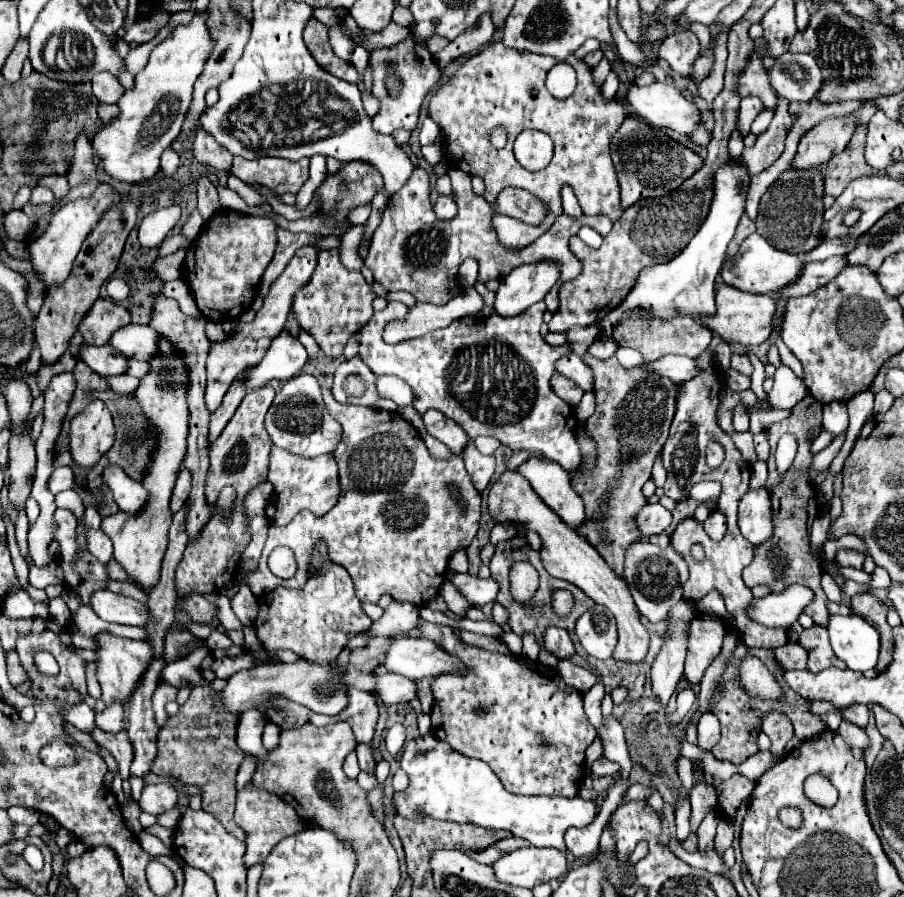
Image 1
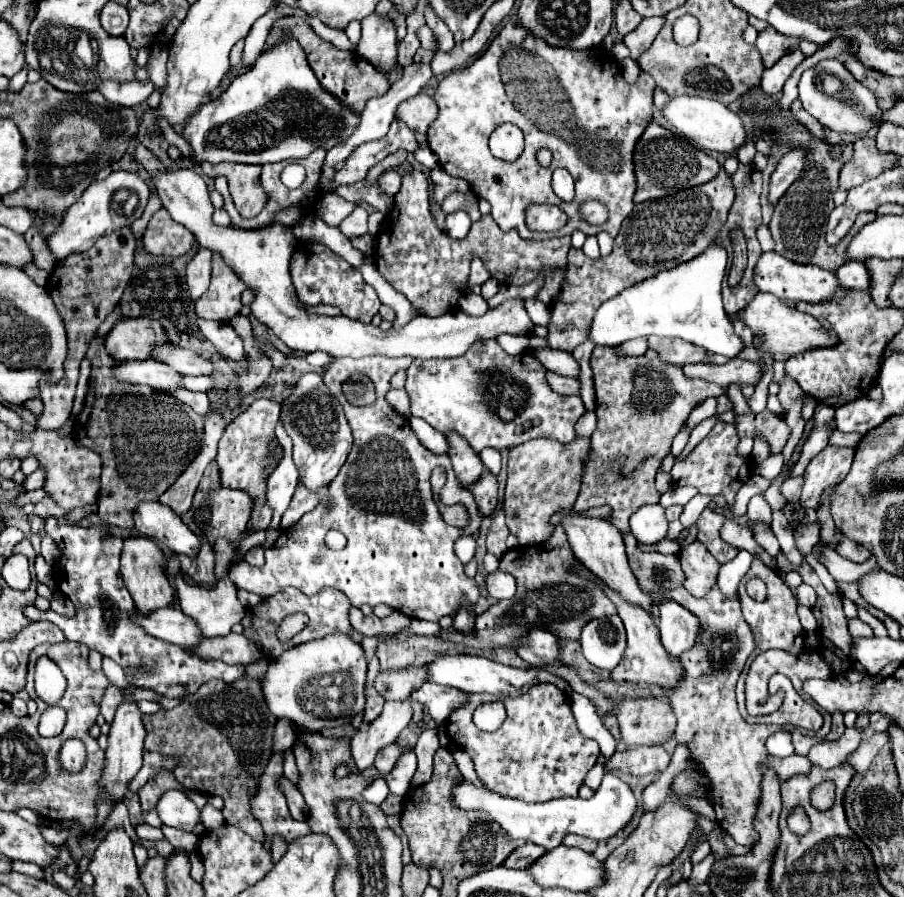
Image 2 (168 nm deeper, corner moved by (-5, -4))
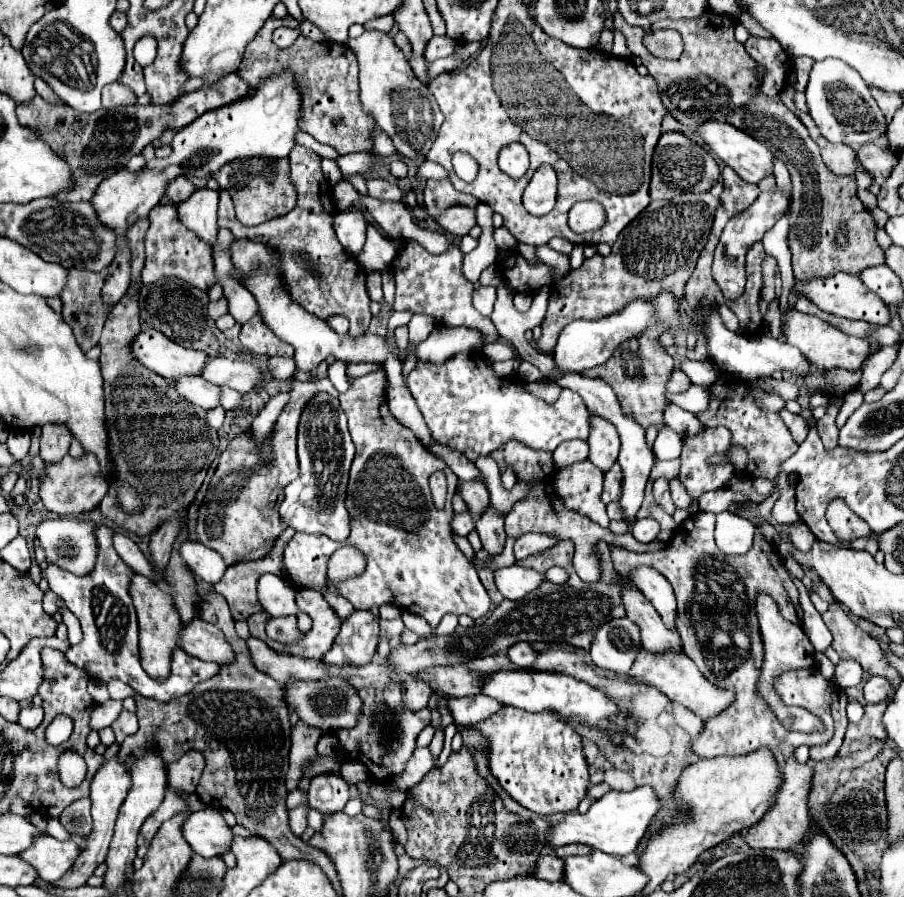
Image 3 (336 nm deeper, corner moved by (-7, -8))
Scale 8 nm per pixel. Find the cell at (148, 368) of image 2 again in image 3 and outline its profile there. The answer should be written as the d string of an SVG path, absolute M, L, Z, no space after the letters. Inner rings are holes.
M179 377L173 381L173 389L177 389L177 393L181 393L181 397L185 397L189 403L203 409L219 405L219 387L205 381L203 377Z

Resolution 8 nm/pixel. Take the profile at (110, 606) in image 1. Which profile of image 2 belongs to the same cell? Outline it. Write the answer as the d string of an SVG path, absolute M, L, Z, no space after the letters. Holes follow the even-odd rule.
M175 607L157 609L149 615L143 615L137 611L133 619L153 637L175 643L183 649L193 649L203 639L203 633L197 627L197 623L191 621L189 615L181 613L181 609L175 609Z

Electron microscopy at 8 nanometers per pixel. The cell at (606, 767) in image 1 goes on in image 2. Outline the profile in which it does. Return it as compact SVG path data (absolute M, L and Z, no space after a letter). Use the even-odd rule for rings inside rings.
M631 747L627 751L615 751L615 755L605 763L607 769L623 771L635 777L649 775L653 771L665 771L671 761L671 755L665 751L665 747Z

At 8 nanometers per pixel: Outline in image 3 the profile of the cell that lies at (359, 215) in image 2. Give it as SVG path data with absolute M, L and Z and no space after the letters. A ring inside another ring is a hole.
M349 207L335 215L335 233L345 251L357 257L365 245L365 217L361 207Z

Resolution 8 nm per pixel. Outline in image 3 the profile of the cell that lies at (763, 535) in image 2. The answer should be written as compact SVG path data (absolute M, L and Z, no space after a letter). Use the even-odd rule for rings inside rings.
M789 575L789 577L795 581L795 585L799 589L799 595L801 595L801 607L803 607L803 613L805 613L805 617L803 617L803 631L809 637L811 645L815 647L815 651L823 653L831 645L831 633L829 633L827 625L823 623L821 615L817 613L817 609L813 607L811 599L809 599L809 591L805 589L803 581L795 579L793 575Z

